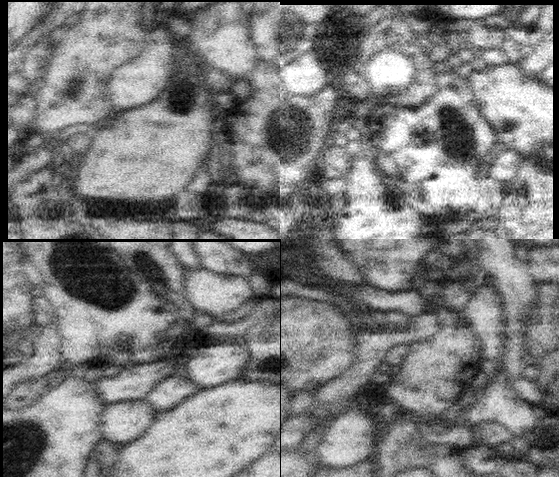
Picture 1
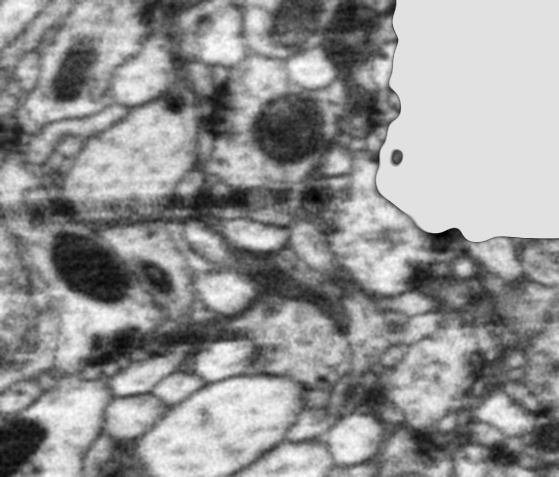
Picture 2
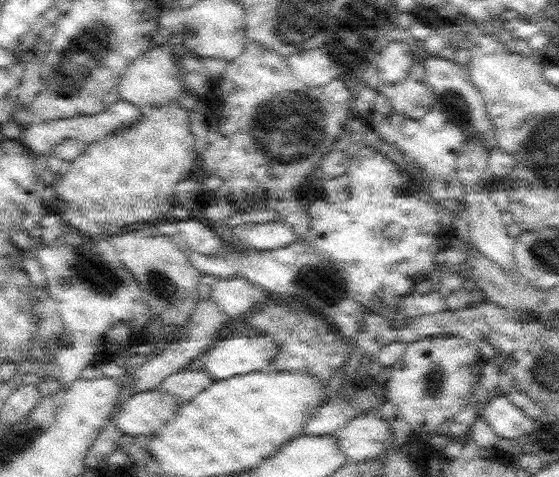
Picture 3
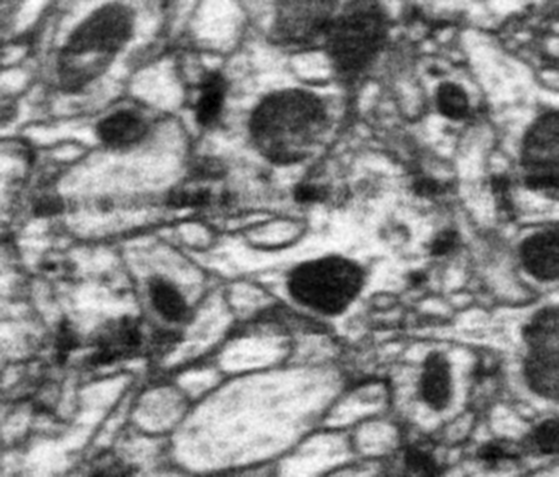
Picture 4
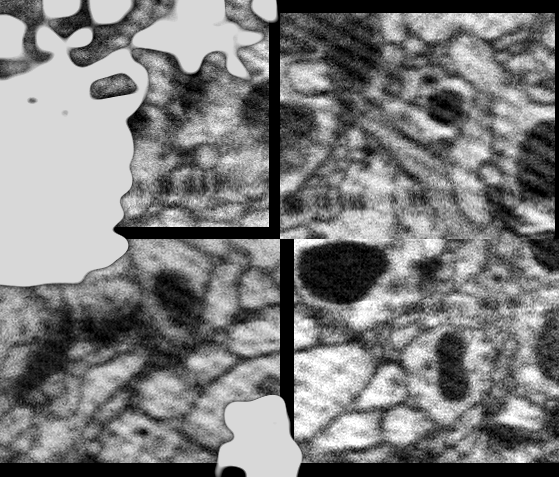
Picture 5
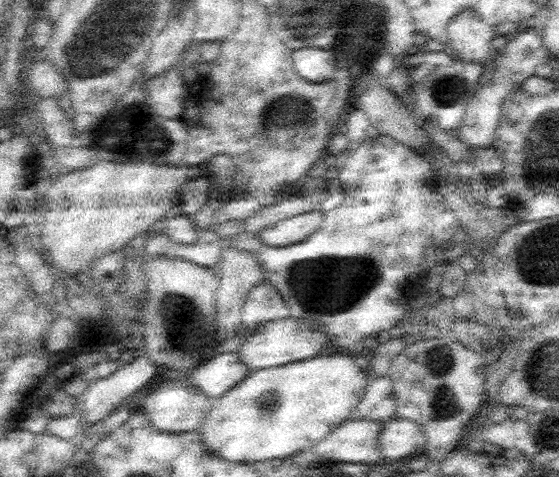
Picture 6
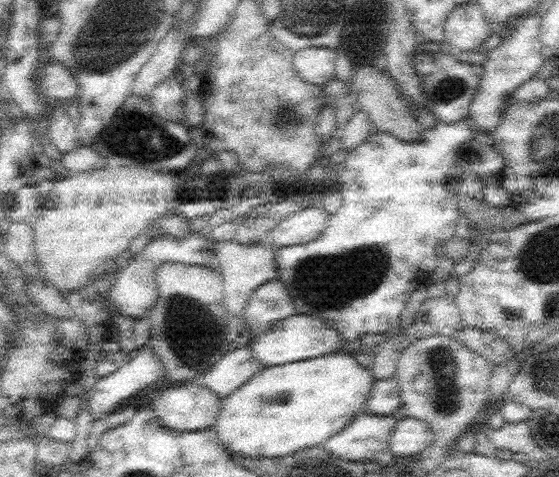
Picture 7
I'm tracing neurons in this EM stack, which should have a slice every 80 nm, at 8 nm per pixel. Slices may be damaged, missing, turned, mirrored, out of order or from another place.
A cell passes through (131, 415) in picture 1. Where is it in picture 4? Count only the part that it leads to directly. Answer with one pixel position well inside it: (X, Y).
(157, 411)

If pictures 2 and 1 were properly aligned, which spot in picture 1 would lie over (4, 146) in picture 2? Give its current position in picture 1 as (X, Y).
(12, 148)

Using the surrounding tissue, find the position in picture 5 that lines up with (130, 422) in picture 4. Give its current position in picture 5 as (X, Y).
(130, 407)

